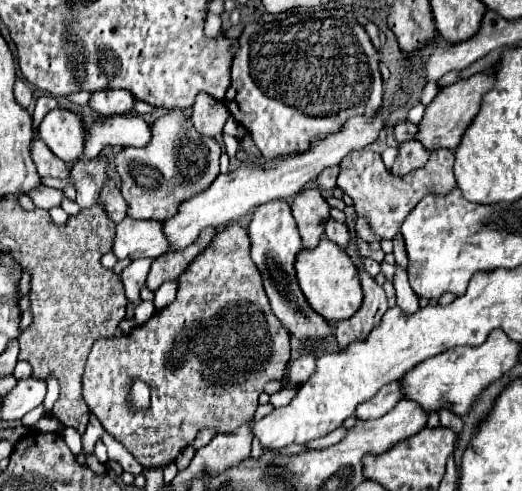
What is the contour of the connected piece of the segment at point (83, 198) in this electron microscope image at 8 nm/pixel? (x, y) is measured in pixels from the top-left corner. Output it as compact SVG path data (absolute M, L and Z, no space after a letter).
M98 155L96 159L90 159L88 163L78 161L68 178L59 180L51 177L41 178L41 184L57 189L64 189L72 185L76 189L76 201L82 209L94 207L98 203L100 191L104 183L108 181L108 157Z

